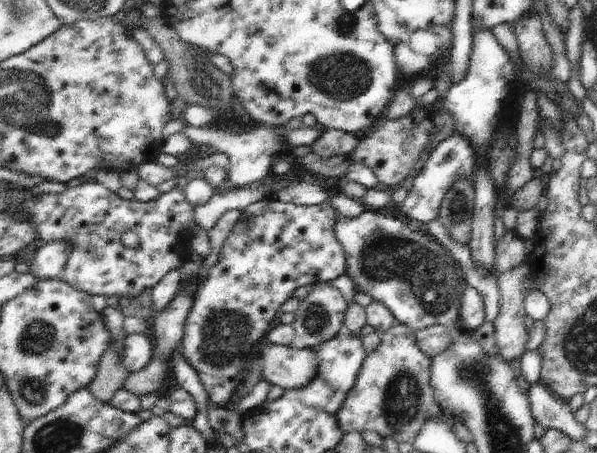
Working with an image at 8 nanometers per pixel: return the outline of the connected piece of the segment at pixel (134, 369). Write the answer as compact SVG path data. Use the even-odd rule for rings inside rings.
M149 333L143 335L127 335L123 339L123 349L121 349L121 365L129 371L129 375L139 373L141 369L147 367L147 363L151 361L151 353L153 353L153 339Z

